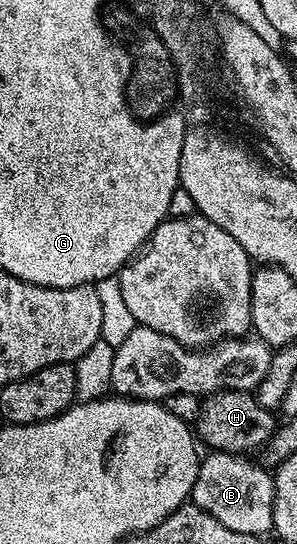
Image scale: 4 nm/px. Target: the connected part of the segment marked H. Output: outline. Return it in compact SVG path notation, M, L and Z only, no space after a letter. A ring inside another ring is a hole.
M214 392L204 397L201 412L195 425L196 435L206 449L234 454L249 454L249 451L264 448L265 443L273 437L279 427L270 409L261 407L253 392Z

